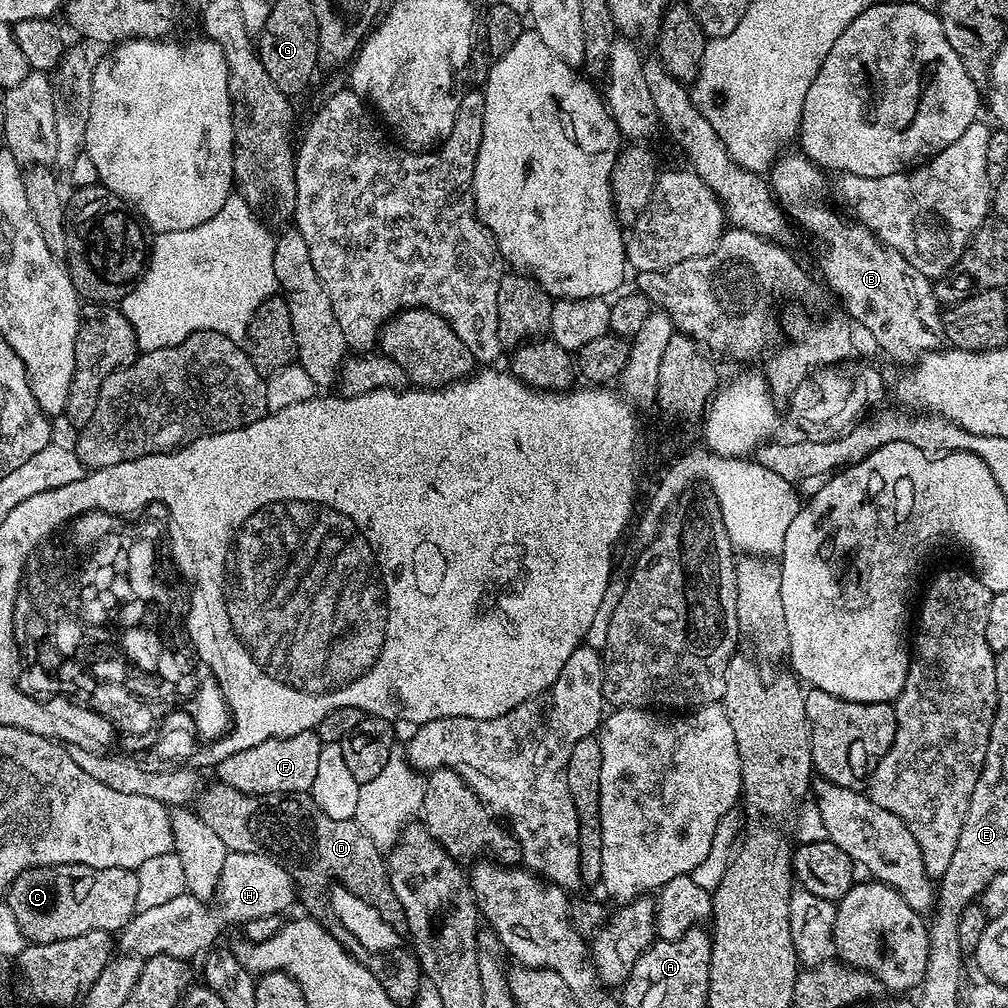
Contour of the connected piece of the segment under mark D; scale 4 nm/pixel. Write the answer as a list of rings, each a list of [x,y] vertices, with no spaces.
[[[212,782],[204,787],[194,804],[196,815],[202,818],[202,822],[206,822],[206,826],[210,826],[210,830],[214,830],[214,834],[218,834],[218,838],[222,838],[229,852],[266,854],[278,861],[286,874],[290,874],[293,884],[296,885],[299,903],[304,903],[304,908],[308,911],[305,913],[311,919],[323,925],[336,924],[335,931],[344,932],[343,939],[349,945],[384,944],[384,948],[400,948],[400,940],[396,940],[396,936],[392,936],[392,932],[384,928],[385,919],[380,916],[400,916],[403,912],[402,902],[398,902],[390,886],[385,857],[374,854],[370,838],[355,820],[335,820],[322,814],[322,810],[308,794],[247,796],[242,794],[242,790],[234,790],[234,786],[219,782]]]

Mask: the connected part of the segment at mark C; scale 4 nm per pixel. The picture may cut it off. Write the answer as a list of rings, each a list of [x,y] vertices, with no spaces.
[[[51,864],[42,868],[28,868],[18,878],[14,878],[12,887],[6,893],[10,910],[18,918],[25,941],[34,944],[62,942],[66,938],[78,938],[78,934],[90,934],[90,930],[102,930],[119,933],[132,917],[137,914],[138,878],[131,868],[95,868],[81,864]]]

